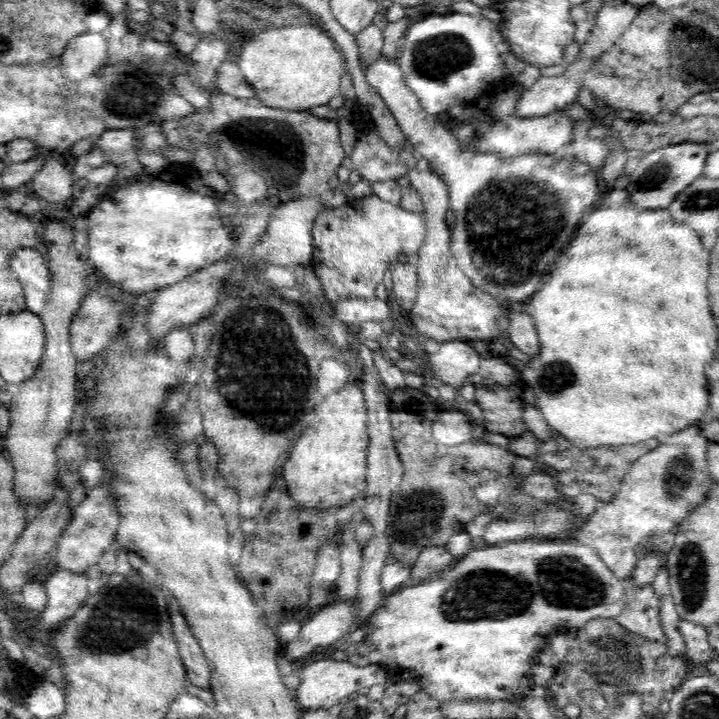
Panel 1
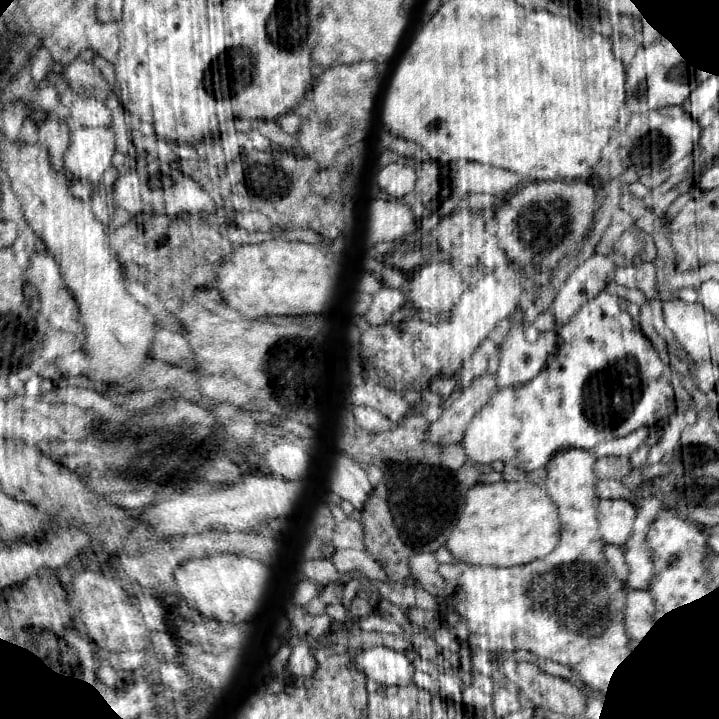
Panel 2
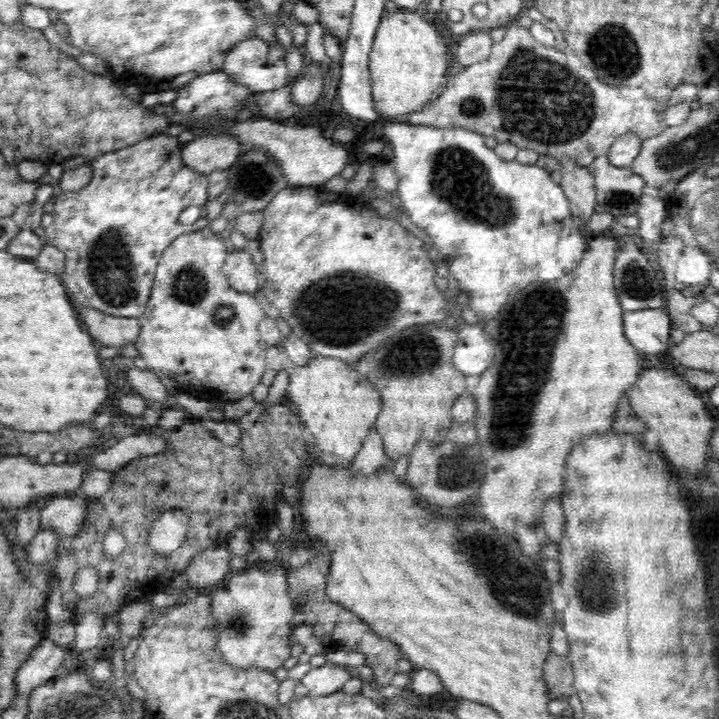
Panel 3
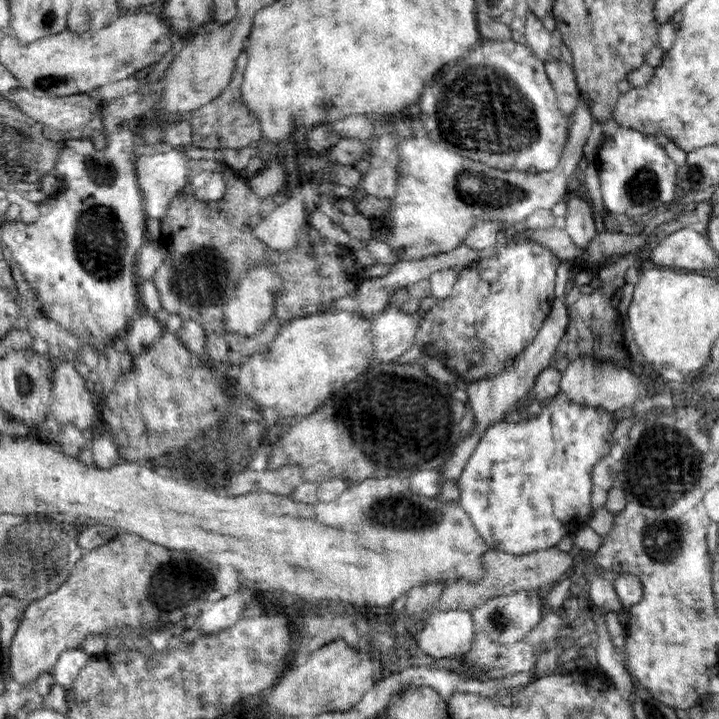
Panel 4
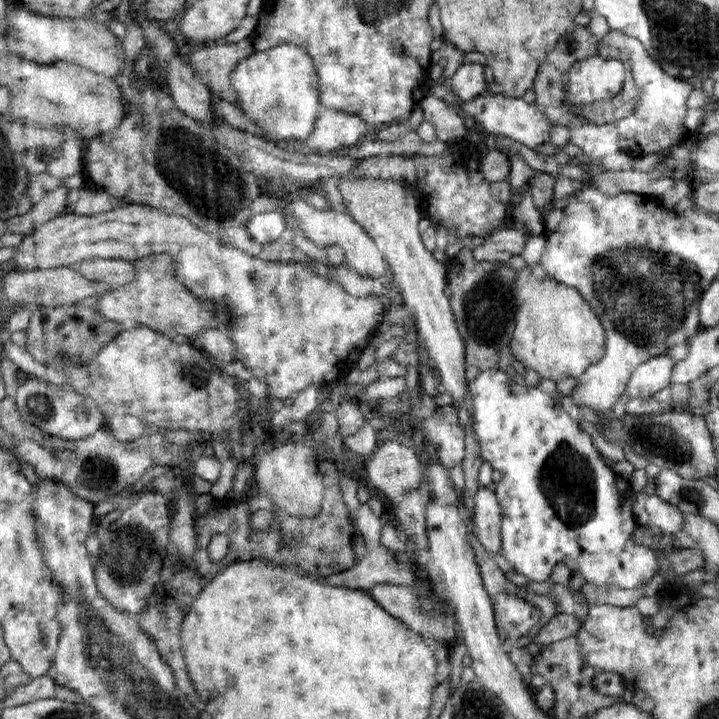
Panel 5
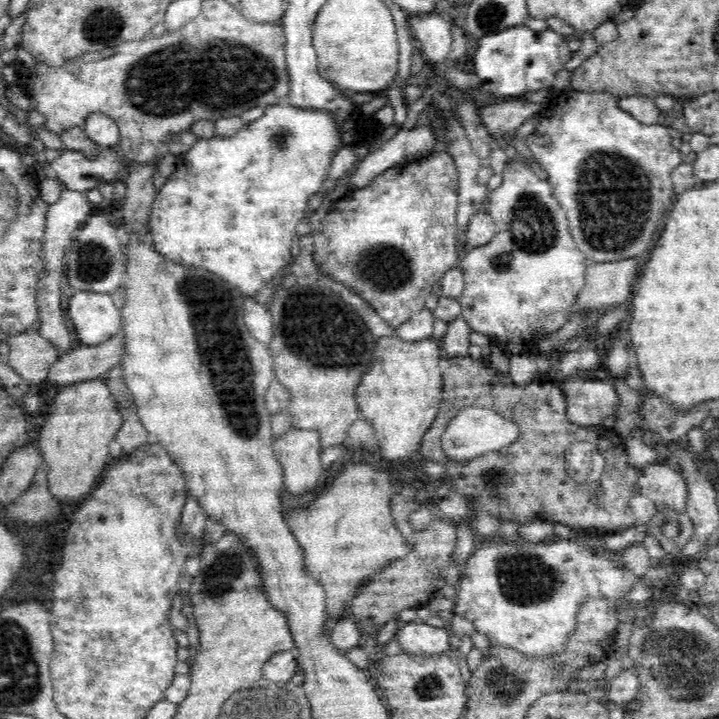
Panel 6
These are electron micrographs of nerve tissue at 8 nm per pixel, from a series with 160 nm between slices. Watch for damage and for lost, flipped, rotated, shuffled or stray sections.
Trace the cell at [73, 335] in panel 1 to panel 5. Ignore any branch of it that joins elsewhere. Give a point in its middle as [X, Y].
[385, 209]

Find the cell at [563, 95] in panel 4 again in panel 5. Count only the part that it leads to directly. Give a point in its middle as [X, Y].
[487, 511]

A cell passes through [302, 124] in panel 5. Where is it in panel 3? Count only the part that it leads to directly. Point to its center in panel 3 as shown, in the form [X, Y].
[646, 330]

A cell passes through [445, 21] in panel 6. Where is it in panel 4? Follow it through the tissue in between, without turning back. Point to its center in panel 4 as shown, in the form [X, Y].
[686, 249]

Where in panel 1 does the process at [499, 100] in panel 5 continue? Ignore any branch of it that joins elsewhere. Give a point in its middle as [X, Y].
[87, 52]

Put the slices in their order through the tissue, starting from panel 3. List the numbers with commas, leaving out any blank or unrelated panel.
3, 6, 4, 1, 2, 5

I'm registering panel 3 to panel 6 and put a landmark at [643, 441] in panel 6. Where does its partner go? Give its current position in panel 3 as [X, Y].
[112, 480]

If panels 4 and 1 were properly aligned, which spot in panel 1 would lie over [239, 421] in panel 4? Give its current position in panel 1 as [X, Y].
[297, 506]

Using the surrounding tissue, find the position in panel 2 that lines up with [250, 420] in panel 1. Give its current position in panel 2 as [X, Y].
[279, 371]

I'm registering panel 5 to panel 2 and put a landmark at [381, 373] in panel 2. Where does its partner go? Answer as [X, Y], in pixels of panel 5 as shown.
[397, 384]

